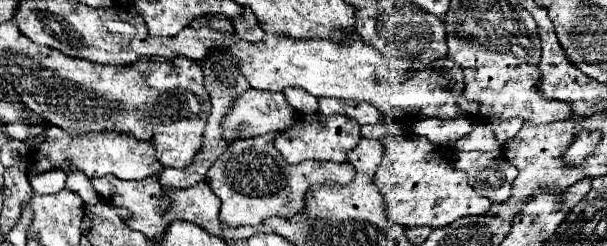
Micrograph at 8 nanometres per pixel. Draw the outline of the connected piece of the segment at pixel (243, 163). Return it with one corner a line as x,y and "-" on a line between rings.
265,133
253,139
239,139
229,143
225,153
213,163
207,173
207,185
211,191
221,199
221,221
227,225
259,225
267,217
293,217
303,209
305,193
315,187
323,185
325,181
335,181
347,185
355,177
355,169
349,163
325,163
325,161
303,161
299,165
289,165
281,153
273,147
273,139
277,133

